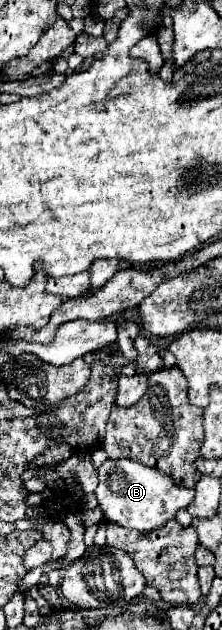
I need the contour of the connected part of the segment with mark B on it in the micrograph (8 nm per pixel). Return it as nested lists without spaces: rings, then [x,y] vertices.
[[[106,459],[98,469],[98,479],[100,479],[100,483],[96,489],[96,499],[98,499],[98,505],[104,513],[104,517],[112,523],[118,523],[122,527],[136,529],[136,531],[152,531],[156,527],[162,527],[168,519],[174,519],[178,509],[186,509],[194,497],[194,489],[176,487],[174,481],[170,479],[170,475],[154,471],[132,459]]]

